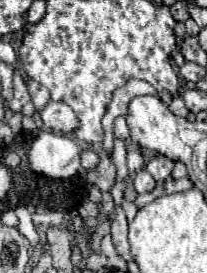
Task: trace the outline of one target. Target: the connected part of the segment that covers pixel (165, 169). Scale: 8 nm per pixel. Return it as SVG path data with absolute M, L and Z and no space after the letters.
M153 156L153 158L147 162L145 170L147 170L157 182L163 182L165 178L171 176L173 162L171 162L169 158L165 158L165 156Z

